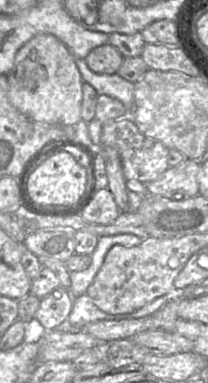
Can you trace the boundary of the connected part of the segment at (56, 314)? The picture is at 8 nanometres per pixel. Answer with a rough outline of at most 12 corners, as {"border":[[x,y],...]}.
{"border":[[59,286],[41,299],[35,318],[46,330],[66,325],[69,289]]}

